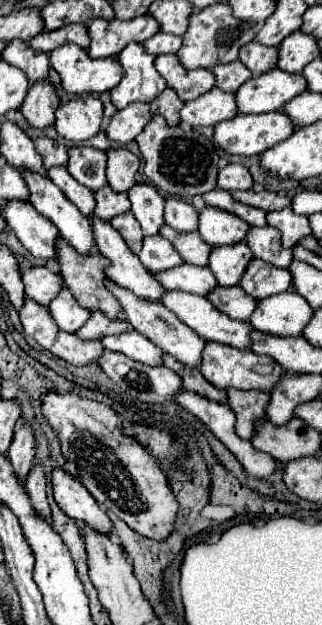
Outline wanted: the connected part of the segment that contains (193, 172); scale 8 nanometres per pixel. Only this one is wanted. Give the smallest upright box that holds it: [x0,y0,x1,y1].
[136,115,218,199]

